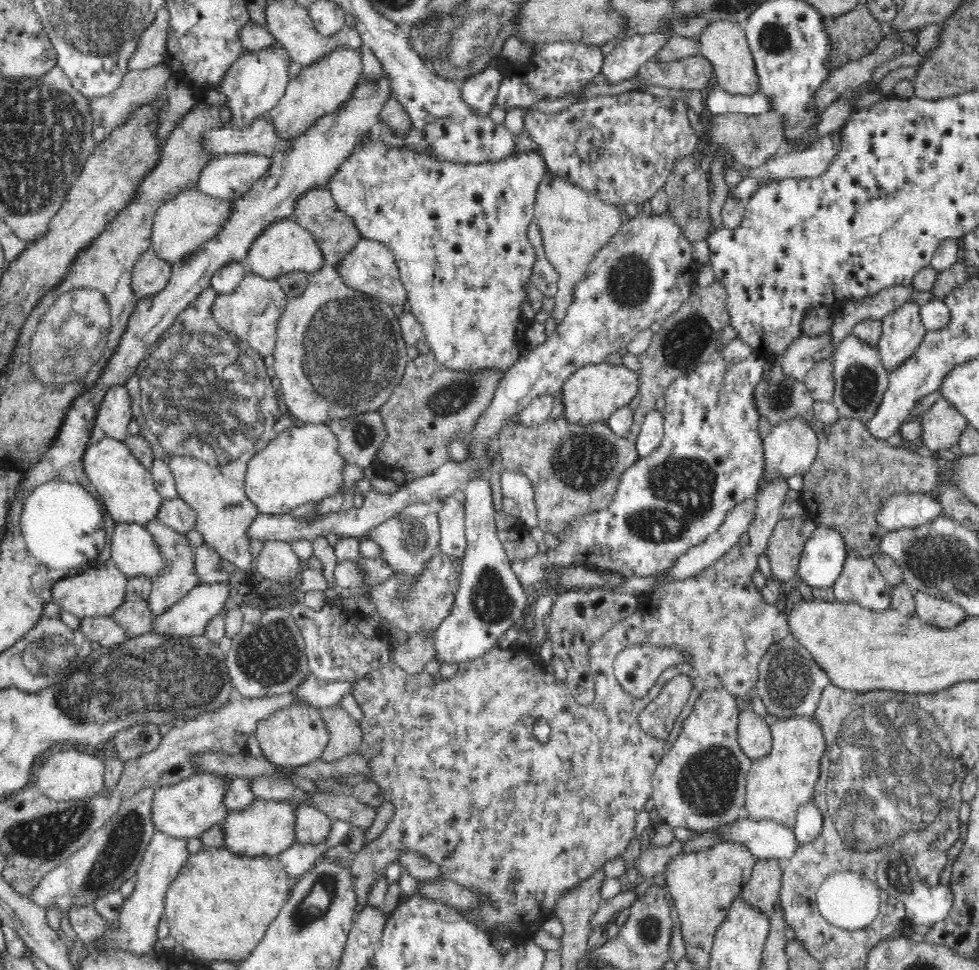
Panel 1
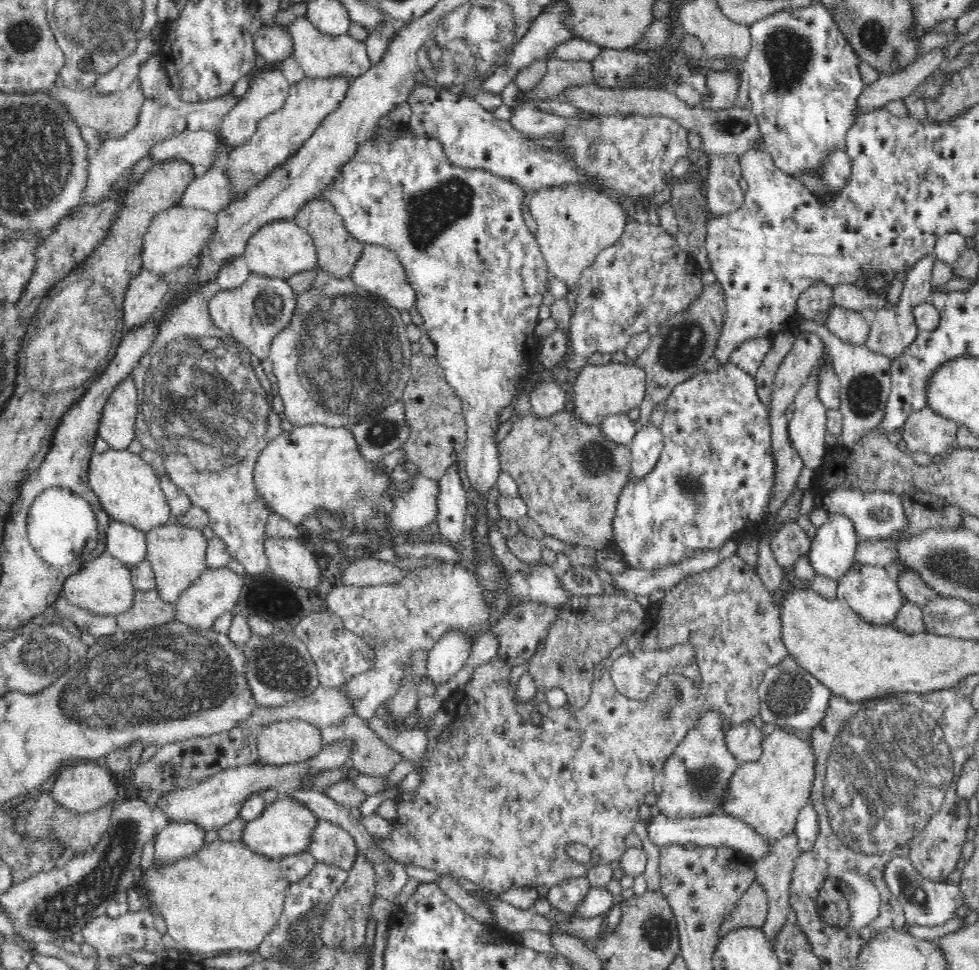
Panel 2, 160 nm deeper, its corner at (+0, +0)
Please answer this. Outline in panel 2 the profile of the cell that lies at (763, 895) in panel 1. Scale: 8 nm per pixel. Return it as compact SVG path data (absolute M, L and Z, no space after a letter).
M754 880L748 890L742 893L734 910L724 919L720 926L720 937L728 930L744 925L761 927L768 912L768 893L764 884Z

